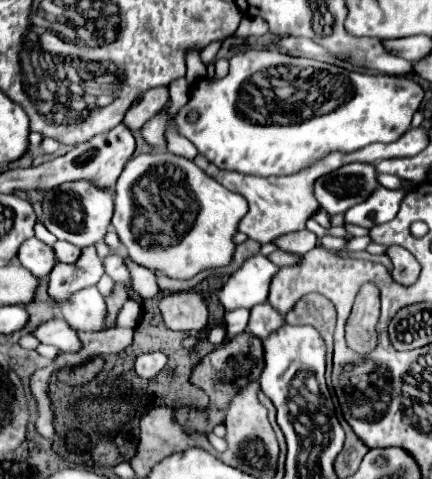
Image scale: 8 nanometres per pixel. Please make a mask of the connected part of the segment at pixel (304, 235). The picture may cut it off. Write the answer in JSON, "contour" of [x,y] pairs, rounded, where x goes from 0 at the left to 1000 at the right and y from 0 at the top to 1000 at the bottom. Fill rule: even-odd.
{"contour":[[[694,480],[694,484],[681,484],[676,493],[653,493],[653,501],[644,501],[639,509],[644,509],[644,518],[653,518],[653,522],[708,530],[708,526],[718,526],[722,518],[731,518],[736,497],[731,497],[731,489],[718,484],[718,480]]]}

